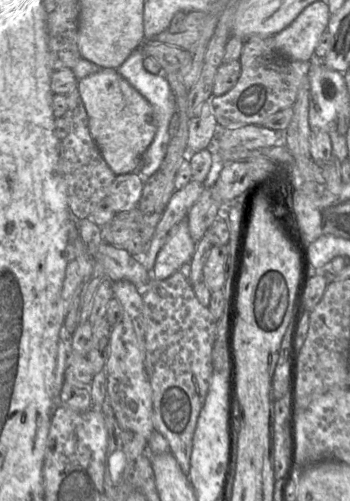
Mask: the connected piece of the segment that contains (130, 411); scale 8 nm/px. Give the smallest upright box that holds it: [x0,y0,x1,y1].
[104,280,154,441]

